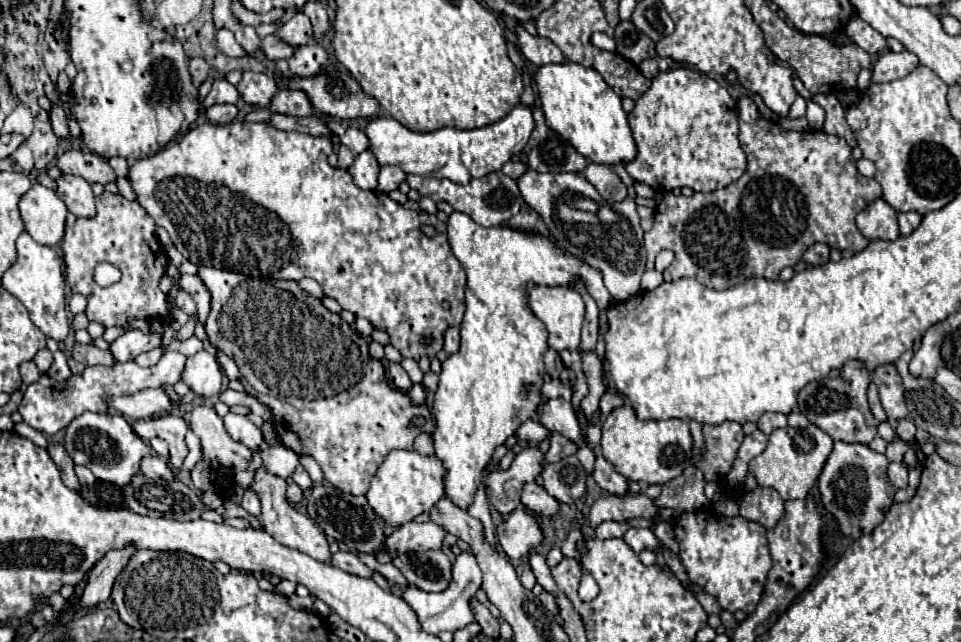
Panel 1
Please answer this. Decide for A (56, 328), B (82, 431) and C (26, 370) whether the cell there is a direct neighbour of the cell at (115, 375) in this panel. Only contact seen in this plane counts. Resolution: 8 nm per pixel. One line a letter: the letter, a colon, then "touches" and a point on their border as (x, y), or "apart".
A: apart
B: touches (86, 412)
C: touches (35, 381)

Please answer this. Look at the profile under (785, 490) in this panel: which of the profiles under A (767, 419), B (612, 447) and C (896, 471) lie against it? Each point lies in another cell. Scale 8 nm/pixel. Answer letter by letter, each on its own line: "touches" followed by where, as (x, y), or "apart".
A: touches (777, 428)
B: apart
C: apart

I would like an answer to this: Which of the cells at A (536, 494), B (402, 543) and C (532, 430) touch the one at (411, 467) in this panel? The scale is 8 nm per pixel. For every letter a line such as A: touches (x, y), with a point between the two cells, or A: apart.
A: apart
B: touches (403, 524)
C: apart

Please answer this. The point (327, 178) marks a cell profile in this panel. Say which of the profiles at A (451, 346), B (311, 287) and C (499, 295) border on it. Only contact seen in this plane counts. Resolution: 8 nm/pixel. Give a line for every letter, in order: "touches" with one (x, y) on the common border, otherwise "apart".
A: touches (445, 332)
B: touches (315, 282)
C: touches (463, 270)

